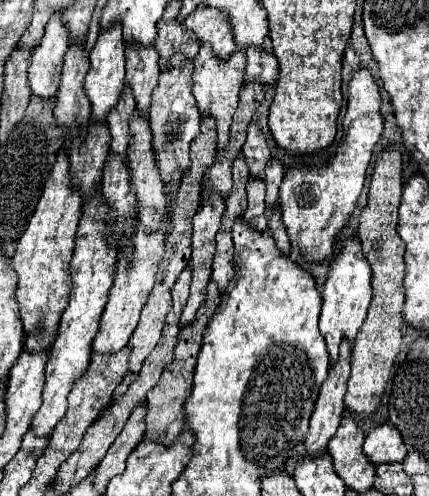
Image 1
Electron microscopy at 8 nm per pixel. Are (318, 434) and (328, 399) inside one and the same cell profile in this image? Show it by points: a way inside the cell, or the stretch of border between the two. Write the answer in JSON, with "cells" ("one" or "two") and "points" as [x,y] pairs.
{"cells":"one","points":[[316,426]]}

